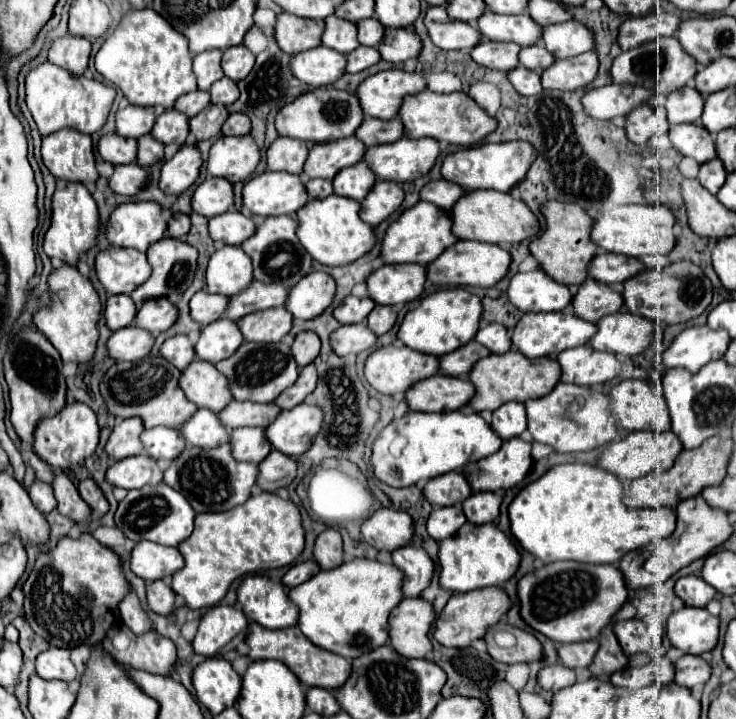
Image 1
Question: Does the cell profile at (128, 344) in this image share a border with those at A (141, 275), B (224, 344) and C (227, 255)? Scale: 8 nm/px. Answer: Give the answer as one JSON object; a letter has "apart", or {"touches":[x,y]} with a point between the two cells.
{"A":"apart","B":"apart","C":"apart"}

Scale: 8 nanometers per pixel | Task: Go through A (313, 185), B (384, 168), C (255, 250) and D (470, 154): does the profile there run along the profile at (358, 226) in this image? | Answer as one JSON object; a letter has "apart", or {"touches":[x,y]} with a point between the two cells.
{"A":{"touches":[321,198]},"B":"apart","C":{"touches":[298,239]},"D":"apart"}

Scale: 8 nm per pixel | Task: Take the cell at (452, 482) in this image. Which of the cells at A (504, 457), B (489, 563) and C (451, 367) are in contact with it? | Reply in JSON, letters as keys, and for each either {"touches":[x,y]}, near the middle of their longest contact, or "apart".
{"A":{"touches":[467,481]},"B":"apart","C":"apart"}

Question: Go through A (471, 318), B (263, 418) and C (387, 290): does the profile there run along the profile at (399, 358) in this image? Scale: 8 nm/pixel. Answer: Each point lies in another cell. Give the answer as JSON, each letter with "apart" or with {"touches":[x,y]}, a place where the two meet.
{"A":{"touches":[421,352]},"B":"apart","C":"apart"}

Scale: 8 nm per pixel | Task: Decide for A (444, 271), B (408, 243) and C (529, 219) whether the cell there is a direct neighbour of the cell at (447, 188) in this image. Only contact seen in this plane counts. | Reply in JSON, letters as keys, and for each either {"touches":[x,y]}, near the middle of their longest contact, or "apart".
{"A":"apart","B":{"touches":[435,204]},"C":{"touches":[458,200]}}

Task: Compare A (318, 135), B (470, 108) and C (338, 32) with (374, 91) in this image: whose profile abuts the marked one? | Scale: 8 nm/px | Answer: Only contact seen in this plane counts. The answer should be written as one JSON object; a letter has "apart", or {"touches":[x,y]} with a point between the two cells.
{"A":{"touches":[360,104]},"B":{"touches":[406,96]},"C":"apart"}

